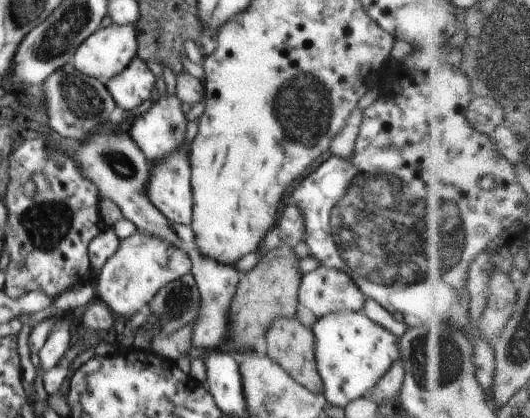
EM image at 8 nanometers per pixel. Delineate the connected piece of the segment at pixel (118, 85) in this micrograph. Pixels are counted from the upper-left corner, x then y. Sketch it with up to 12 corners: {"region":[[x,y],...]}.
{"region":[[145,59],[106,83],[117,107],[137,113],[152,99]]}

